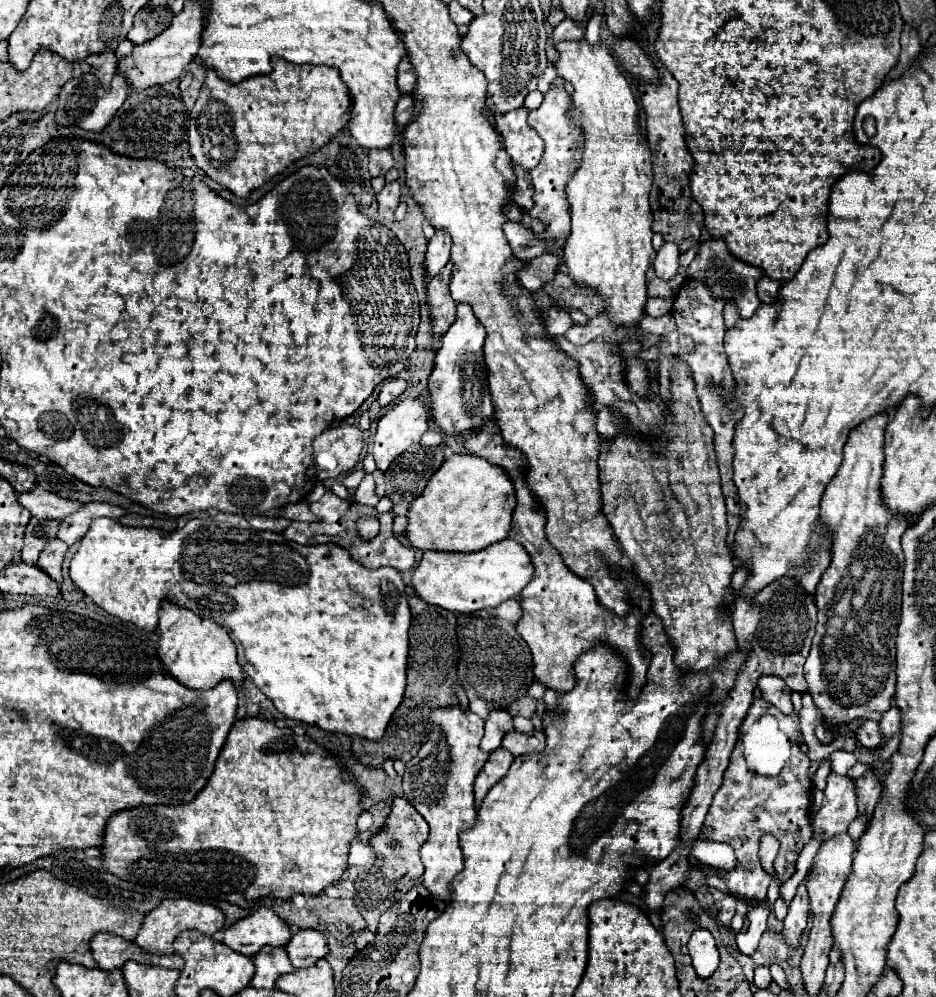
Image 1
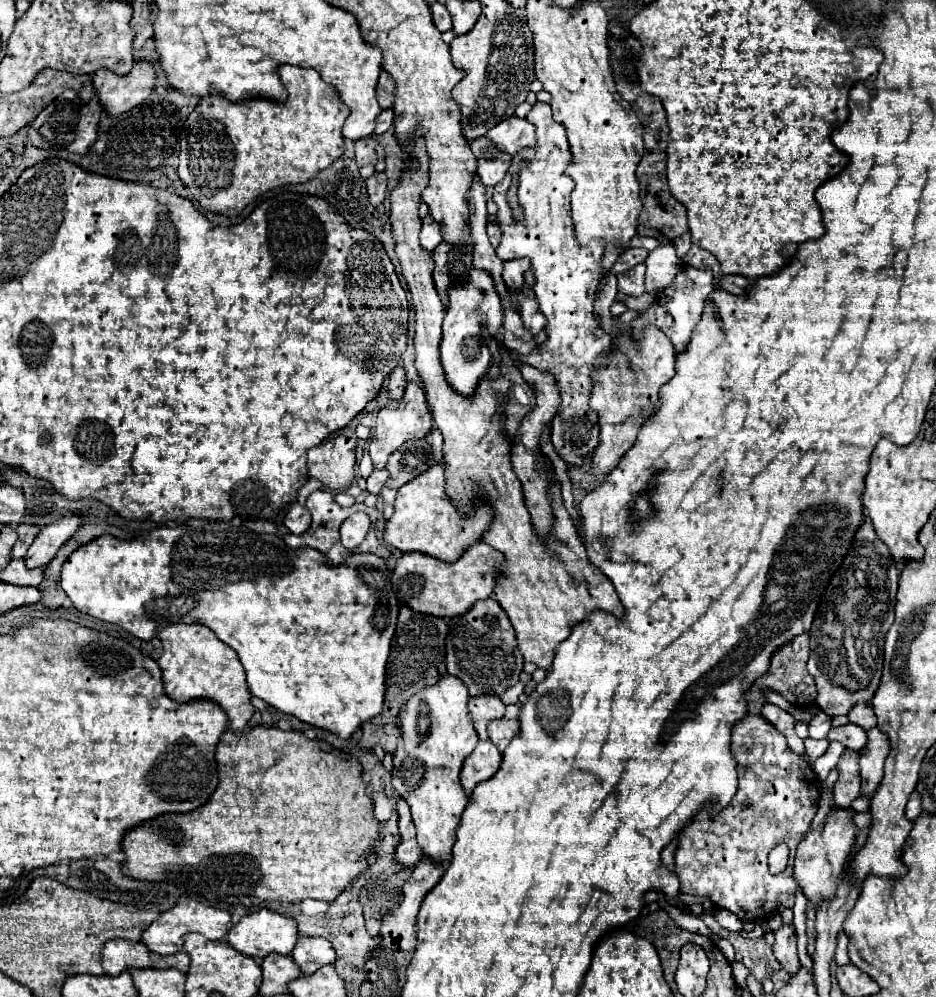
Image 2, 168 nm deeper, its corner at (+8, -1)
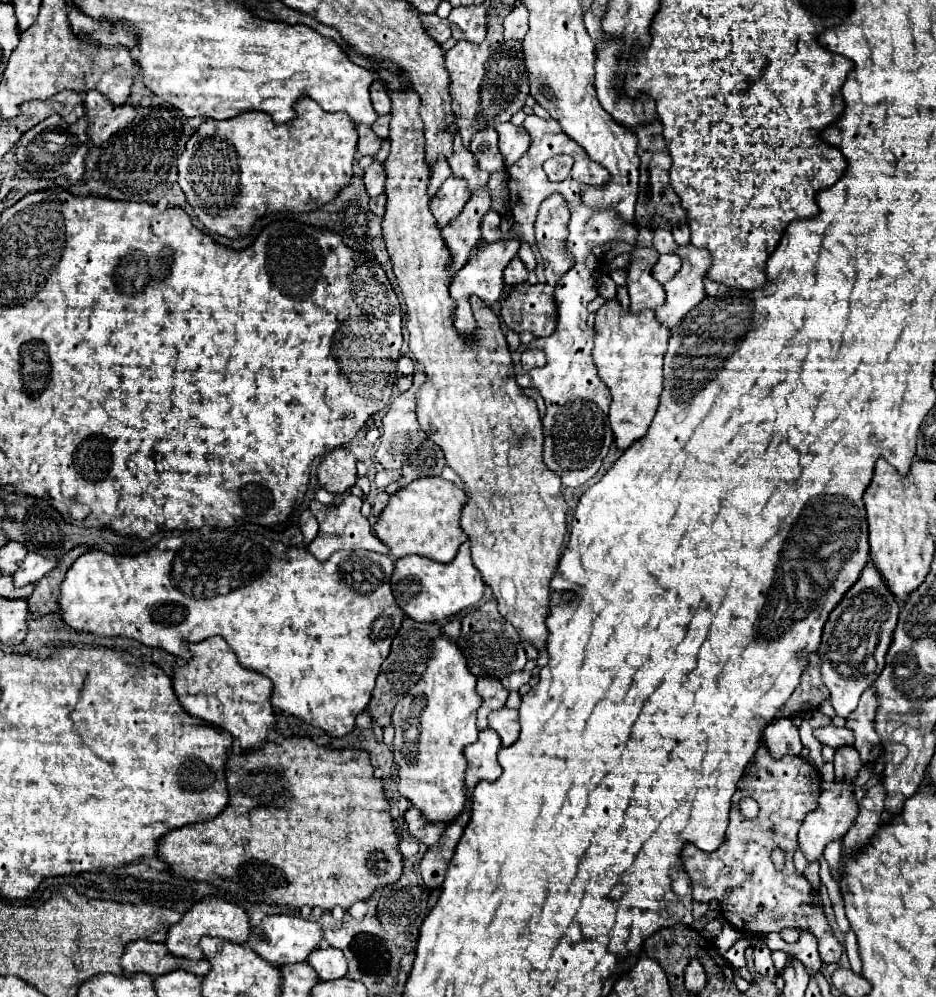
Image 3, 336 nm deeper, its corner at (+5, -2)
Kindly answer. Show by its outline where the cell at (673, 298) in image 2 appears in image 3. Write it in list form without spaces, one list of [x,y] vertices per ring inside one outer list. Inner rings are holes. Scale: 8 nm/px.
[[[677,246],[675,254],[681,258],[679,272],[663,284],[665,304],[655,310],[655,316],[673,328],[691,308],[695,308],[703,298],[703,280],[709,270],[709,252],[697,246]]]

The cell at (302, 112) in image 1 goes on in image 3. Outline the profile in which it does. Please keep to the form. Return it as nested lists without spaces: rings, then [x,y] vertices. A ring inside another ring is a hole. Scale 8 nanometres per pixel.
[[[299,98],[295,104],[297,118],[287,124],[275,124],[265,112],[243,112],[229,120],[205,120],[189,138],[177,168],[177,184],[183,190],[199,222],[211,232],[231,240],[245,238],[255,220],[277,212],[313,212],[325,202],[331,202],[343,186],[353,178],[353,164],[357,154],[357,130],[351,118],[343,112],[325,112],[311,98]]]

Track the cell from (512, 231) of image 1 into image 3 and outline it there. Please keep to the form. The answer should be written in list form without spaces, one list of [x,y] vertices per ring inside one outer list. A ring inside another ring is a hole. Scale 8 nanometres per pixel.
[[[489,210],[485,216],[483,216],[483,222],[481,222],[481,238],[485,242],[497,242],[501,238],[501,230],[499,230],[499,212],[497,210]]]

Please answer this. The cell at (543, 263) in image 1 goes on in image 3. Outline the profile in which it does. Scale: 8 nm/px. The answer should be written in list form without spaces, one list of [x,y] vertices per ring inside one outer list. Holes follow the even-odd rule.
[[[517,256],[517,258],[513,258],[511,262],[509,262],[509,266],[507,266],[507,270],[505,270],[505,284],[509,284],[509,286],[513,286],[513,284],[521,284],[521,282],[527,282],[527,268],[525,268],[525,264],[521,262],[521,258]]]

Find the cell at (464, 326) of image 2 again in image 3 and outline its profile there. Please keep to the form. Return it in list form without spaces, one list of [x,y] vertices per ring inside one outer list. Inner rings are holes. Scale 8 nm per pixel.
[[[503,214],[501,216],[501,238],[499,238],[499,242],[491,242],[491,244],[483,242],[483,246],[477,246],[473,256],[467,260],[467,266],[463,266],[463,270],[459,270],[459,274],[455,274],[455,278],[451,282],[451,298],[457,302],[455,328],[461,334],[469,336],[477,328],[469,298],[477,296],[487,306],[493,306],[503,294],[503,270],[517,256],[517,252],[519,252],[519,238],[515,238],[515,234],[511,234],[511,214]]]

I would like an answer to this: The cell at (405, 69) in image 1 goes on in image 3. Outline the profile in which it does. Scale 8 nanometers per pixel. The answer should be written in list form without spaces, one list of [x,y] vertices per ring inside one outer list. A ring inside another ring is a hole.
[[[375,80],[373,84],[371,84],[371,102],[373,102],[373,108],[375,108],[375,112],[379,114],[379,116],[383,116],[383,114],[389,114],[389,110],[391,110],[391,100],[389,100],[389,96],[387,96],[387,92],[385,92],[385,86],[383,86],[383,82],[381,80]]]

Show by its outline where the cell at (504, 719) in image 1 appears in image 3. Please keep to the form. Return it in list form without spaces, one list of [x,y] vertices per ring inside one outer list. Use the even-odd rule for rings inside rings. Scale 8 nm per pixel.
[[[479,678],[477,692],[483,696],[483,706],[477,712],[477,728],[485,730],[487,728],[487,714],[503,708],[509,692],[499,680],[493,680],[493,678]]]

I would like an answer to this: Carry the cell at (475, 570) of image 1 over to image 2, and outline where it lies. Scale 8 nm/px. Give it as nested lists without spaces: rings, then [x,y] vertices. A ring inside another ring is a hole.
[[[478,543],[472,549],[466,549],[456,563],[444,563],[416,551],[404,553],[392,573],[392,589],[400,603],[412,607],[418,613],[436,617],[458,617],[472,609],[476,601],[492,597],[498,579],[502,577],[504,565],[504,555],[496,549],[490,549],[490,545],[486,543]]]

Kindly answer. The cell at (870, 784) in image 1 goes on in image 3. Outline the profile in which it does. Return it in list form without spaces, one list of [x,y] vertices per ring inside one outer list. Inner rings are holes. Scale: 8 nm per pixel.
[[[841,746],[835,750],[835,780],[837,782],[853,782],[853,778],[857,776],[857,772],[861,770],[863,762],[857,754],[857,750],[853,746]]]

